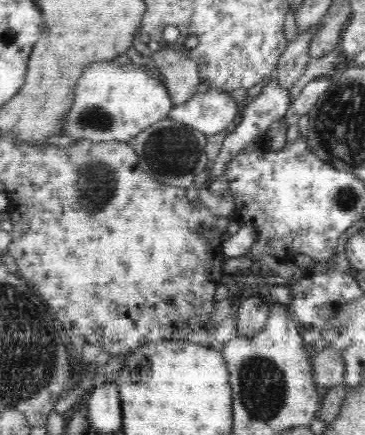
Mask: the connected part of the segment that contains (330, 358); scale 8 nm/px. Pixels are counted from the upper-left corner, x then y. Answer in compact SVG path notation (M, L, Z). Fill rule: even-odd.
M319 346L312 359L313 378L321 392L332 386L344 385L345 365L343 357L335 349Z

